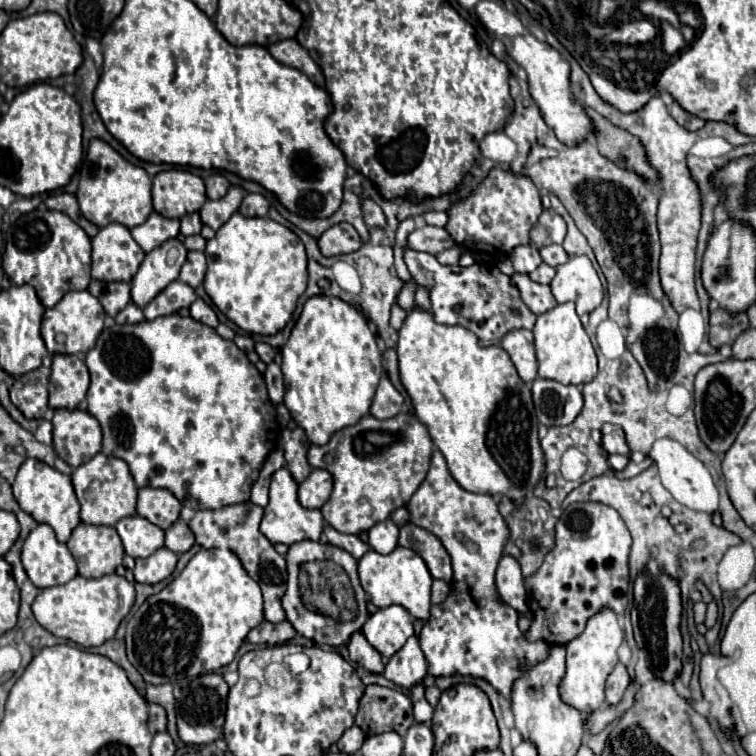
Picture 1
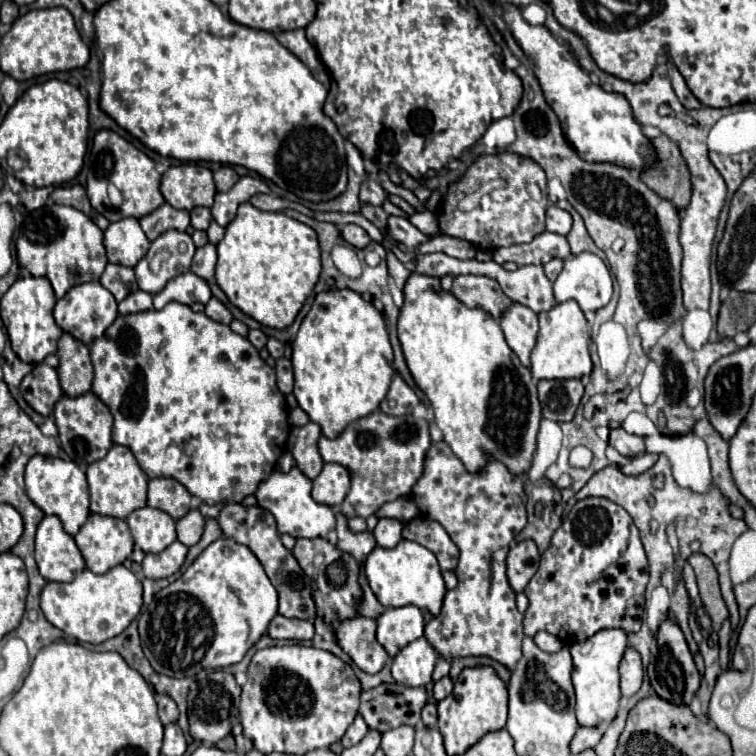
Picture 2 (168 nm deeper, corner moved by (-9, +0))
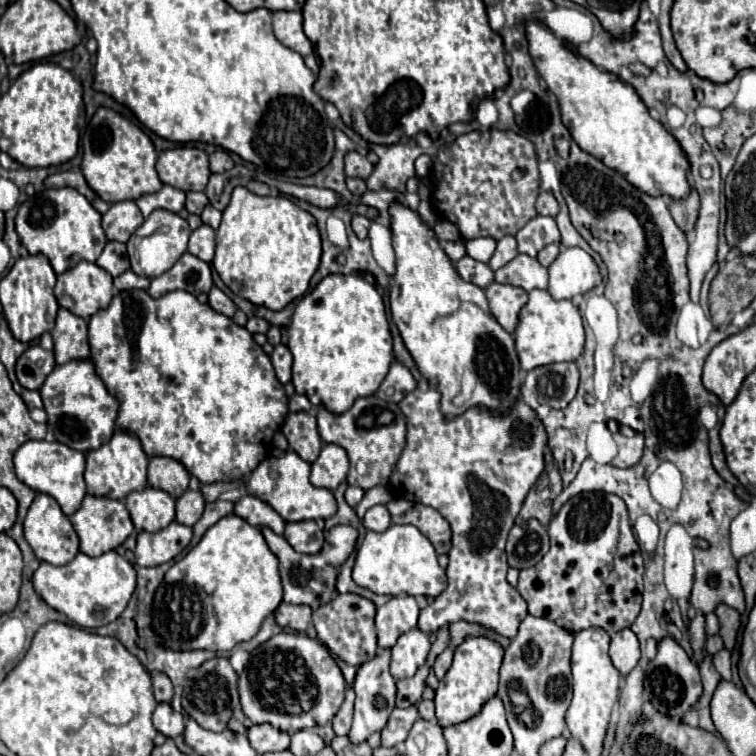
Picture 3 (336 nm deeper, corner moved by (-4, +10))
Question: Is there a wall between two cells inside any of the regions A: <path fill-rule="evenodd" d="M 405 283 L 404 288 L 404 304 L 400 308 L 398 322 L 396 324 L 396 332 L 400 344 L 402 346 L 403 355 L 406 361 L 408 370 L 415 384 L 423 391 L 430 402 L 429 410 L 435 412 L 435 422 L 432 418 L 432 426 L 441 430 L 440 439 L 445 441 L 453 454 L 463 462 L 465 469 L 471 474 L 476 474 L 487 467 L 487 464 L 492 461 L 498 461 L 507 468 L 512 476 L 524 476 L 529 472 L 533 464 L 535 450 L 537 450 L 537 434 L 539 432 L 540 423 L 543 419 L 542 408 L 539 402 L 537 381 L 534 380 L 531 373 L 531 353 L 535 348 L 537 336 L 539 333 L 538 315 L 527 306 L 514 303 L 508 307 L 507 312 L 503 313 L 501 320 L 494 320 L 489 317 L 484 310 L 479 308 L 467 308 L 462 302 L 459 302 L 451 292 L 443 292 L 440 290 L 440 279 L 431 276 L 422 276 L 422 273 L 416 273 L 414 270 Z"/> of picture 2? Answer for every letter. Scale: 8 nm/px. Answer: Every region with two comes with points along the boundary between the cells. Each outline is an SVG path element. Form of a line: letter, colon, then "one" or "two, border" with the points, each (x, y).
A: two, border (498, 321), (506, 344), (518, 359), (529, 368)

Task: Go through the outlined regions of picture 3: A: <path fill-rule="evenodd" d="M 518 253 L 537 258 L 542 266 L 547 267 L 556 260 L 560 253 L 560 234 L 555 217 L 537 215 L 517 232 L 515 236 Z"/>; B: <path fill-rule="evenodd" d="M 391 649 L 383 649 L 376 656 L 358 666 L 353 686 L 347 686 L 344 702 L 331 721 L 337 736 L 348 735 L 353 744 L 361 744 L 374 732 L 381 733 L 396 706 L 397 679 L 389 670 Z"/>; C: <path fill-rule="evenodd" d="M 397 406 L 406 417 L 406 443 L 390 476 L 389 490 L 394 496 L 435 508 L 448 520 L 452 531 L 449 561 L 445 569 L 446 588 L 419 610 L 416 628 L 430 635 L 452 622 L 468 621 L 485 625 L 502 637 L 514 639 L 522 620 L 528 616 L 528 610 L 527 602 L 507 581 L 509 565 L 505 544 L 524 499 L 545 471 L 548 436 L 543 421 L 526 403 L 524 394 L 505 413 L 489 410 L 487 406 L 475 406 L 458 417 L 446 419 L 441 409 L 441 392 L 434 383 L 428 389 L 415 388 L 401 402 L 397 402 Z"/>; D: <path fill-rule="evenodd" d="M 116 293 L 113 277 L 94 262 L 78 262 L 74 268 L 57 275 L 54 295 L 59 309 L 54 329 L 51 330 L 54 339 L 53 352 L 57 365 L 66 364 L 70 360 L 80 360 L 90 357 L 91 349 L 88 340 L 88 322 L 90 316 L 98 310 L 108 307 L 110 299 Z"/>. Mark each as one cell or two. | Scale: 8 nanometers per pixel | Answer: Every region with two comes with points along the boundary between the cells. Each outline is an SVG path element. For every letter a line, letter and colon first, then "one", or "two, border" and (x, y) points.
A: two, border (558, 243), (548, 243), (534, 256)
B: two, border (351, 686), (354, 700), (352, 719), (347, 734)
C: one
D: two, border (59, 307), (66, 307), (71, 312), (88, 319)

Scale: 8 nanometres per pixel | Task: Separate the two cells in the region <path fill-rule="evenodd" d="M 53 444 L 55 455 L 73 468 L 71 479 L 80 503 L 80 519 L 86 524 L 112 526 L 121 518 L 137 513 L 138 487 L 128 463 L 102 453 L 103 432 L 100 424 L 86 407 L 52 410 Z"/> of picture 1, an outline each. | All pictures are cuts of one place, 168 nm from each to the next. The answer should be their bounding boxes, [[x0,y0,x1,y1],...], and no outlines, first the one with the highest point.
[[52,407,103,469],[71,452,138,526]]

